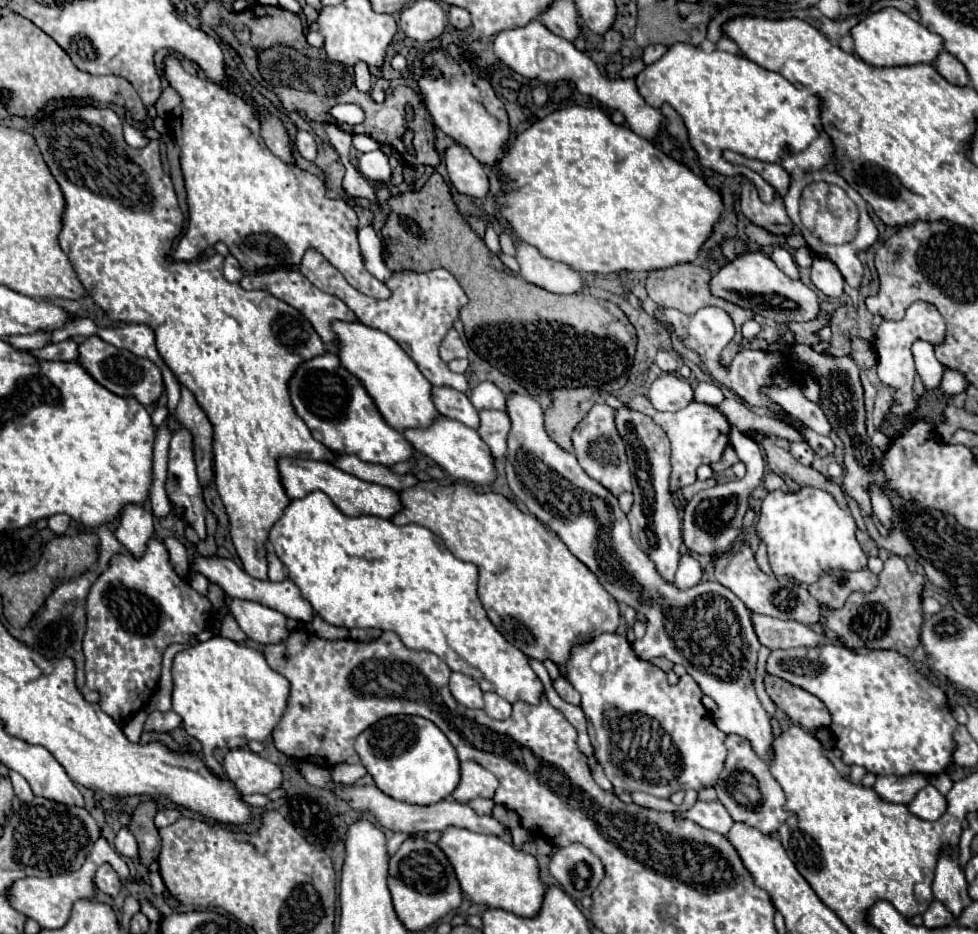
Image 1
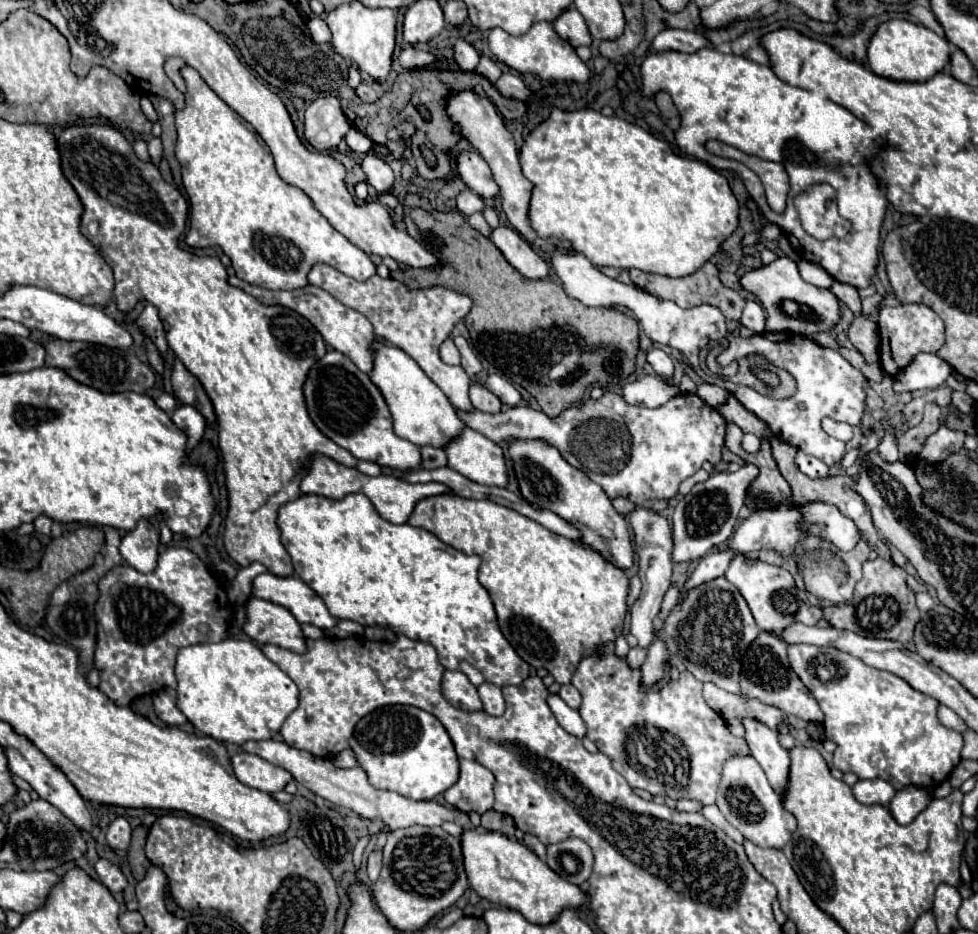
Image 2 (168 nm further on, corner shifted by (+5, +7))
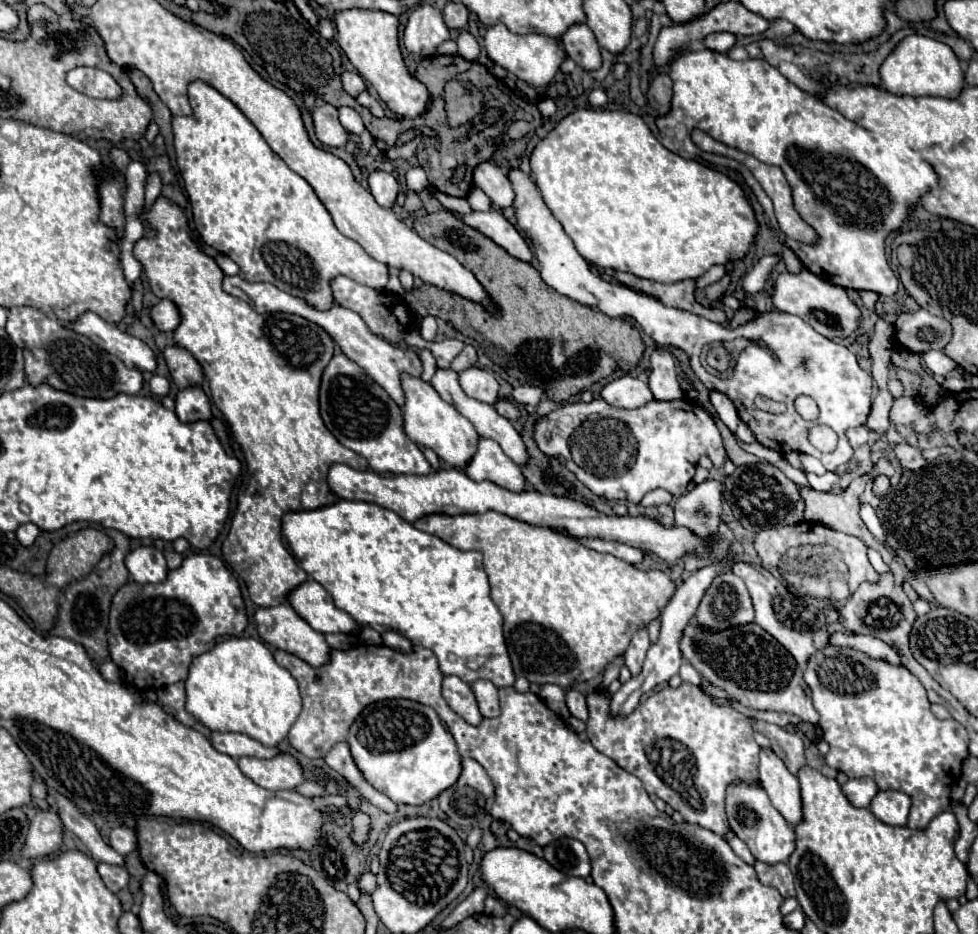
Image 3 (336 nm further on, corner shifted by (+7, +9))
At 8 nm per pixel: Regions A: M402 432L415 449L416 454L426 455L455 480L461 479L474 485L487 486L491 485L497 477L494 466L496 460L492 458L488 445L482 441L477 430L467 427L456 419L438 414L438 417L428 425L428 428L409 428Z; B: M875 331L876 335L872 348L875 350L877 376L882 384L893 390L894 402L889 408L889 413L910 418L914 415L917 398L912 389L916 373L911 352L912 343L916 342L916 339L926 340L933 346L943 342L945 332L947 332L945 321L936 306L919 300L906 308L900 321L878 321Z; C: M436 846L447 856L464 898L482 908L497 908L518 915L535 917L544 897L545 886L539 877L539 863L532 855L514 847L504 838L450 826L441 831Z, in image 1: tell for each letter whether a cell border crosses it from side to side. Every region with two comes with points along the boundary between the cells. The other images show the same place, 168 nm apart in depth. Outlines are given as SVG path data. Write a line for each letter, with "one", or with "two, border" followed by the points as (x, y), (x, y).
A: one
B: one
C: one

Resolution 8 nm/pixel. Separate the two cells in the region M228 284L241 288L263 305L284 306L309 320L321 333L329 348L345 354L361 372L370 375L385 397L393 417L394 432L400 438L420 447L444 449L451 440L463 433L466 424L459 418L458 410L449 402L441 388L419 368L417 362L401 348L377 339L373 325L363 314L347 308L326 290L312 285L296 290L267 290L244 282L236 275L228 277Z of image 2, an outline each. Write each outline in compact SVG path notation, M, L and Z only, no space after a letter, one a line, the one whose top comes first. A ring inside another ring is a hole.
M236 275L228 277L228 284L241 288L241 290L255 297L263 305L284 306L294 310L317 328L317 331L321 333L329 348L345 354L361 372L371 375L374 367L373 344L377 341L373 325L363 314L360 314L357 310L352 310L352 308L347 308L347 306L341 304L326 290L312 285L296 290L267 290L267 288L253 286L248 282L244 282L244 280L240 280Z
M379 339L373 344L373 351L374 367L370 377L385 397L397 436L420 447L444 449L451 440L463 433L466 424L459 418L458 410L409 354Z

